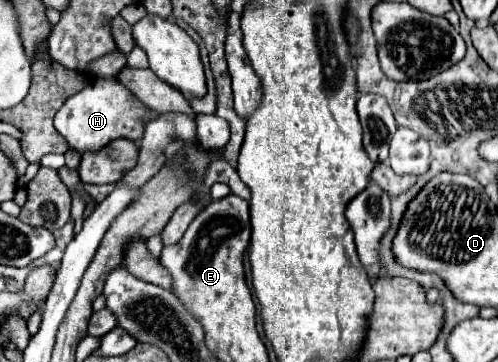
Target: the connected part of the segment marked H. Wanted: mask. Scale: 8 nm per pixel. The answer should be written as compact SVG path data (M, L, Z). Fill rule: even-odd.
M99 79L89 81L85 89L71 95L67 103L63 103L63 107L55 115L55 129L67 139L71 149L77 149L79 153L97 151L119 137L139 141L143 135L145 117L149 115L151 109L145 103L141 103L121 81Z

